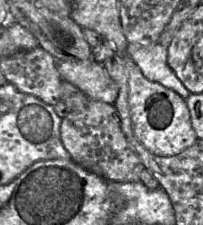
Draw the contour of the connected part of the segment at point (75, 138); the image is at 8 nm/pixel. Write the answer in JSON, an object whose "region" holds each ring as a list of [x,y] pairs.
{"region":[[[89,99],[82,112],[69,112],[62,119],[60,138],[71,160],[106,181],[138,182],[145,166],[126,140],[114,104]]]}

